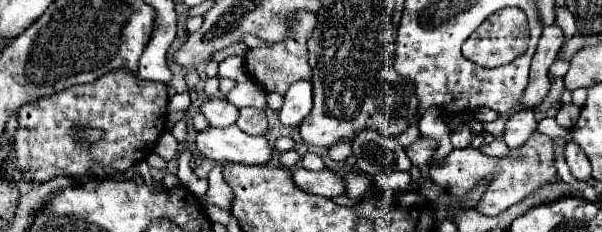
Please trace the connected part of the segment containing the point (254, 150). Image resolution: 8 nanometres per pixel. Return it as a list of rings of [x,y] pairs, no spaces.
[[[239,126],[205,128],[195,132],[193,142],[203,158],[221,164],[265,164],[273,152],[265,136],[243,134]]]

